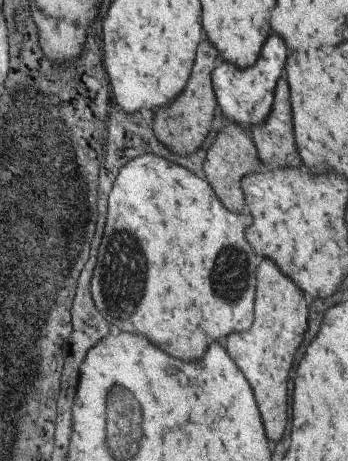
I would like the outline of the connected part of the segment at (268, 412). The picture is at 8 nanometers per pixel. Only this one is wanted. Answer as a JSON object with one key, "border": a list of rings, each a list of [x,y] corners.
{"border":[[[261,260],[257,268],[257,286],[252,302],[252,315],[255,320],[247,332],[229,334],[225,350],[231,354],[235,366],[247,378],[247,384],[253,390],[257,408],[261,412],[265,436],[277,442],[287,426],[287,378],[293,366],[293,356],[301,344],[301,334],[307,326],[307,304],[295,284],[287,280],[271,260]]]}

